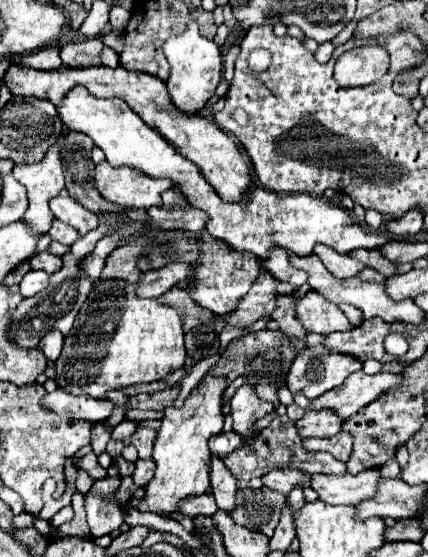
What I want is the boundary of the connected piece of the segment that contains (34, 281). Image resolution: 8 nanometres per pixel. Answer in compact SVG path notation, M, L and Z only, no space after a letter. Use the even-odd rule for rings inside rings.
M30 270L20 282L20 294L24 298L30 298L42 292L46 286L48 286L48 274L44 270Z

